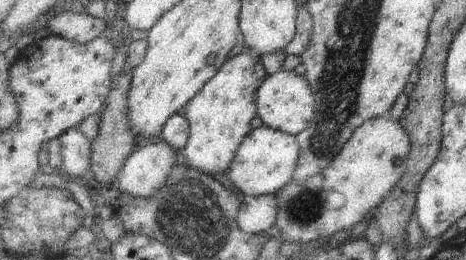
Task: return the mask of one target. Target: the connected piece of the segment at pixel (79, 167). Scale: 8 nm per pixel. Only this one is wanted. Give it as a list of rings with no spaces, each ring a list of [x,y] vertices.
[[[77,128],[64,132],[59,139],[63,147],[63,174],[68,174],[73,177],[73,181],[82,183],[83,177],[91,173],[91,142],[87,141],[87,137],[83,137]]]

